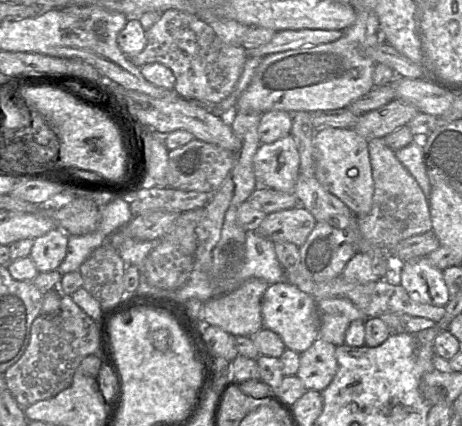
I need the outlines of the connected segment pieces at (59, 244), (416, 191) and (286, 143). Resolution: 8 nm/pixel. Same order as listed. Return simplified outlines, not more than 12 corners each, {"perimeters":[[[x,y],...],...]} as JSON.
{"perimeters":[[[54,228],[34,240],[29,257],[39,272],[58,269],[68,236]],[[384,139],[367,142],[373,204],[357,224],[391,250],[432,231],[417,181]],[[291,134],[260,144],[256,188],[294,194],[299,152]]]}

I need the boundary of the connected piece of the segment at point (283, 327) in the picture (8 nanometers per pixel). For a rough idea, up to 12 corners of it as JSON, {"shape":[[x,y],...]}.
{"shape":[[286,281],[262,298],[263,327],[301,354],[319,338],[317,301]]}

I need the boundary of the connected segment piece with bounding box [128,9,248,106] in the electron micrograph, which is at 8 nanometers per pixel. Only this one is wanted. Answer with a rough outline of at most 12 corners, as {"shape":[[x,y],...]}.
{"shape":[[164,11],[128,56],[164,64],[177,94],[216,106],[248,58],[205,21]]}

